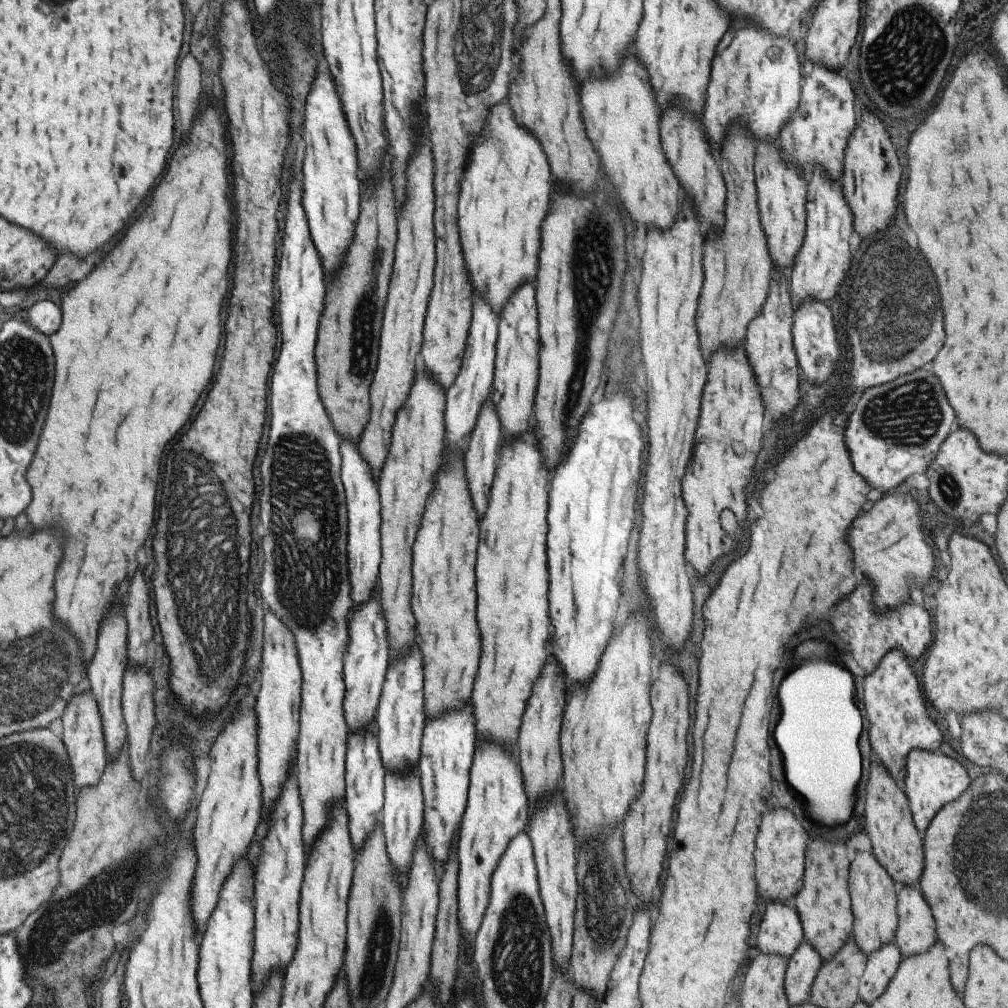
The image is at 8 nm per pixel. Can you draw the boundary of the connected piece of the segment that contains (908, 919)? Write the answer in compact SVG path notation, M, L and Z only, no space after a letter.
M898 886L896 891L894 944L902 958L927 952L935 942L936 926L926 900L917 886Z

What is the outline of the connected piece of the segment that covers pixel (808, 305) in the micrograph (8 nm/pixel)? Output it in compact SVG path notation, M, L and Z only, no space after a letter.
M802 301L792 311L792 347L796 356L801 380L809 384L823 384L831 378L837 358L839 358L839 344L835 338L835 328L831 311L825 303L820 301Z

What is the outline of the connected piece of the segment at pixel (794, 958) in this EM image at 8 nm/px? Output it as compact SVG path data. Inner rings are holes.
M805 940L786 959L784 993L789 1006L794 1007L809 1002L810 988L821 965L820 956Z

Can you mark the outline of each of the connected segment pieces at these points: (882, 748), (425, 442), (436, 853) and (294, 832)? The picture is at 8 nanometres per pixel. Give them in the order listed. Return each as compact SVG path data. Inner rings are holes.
M891 649L881 657L877 668L863 679L863 710L869 724L867 736L872 757L888 770L902 793L908 752L913 749L935 752L942 739L940 728L929 720L917 680L908 664L899 649Z
M423 372L415 374L409 398L397 412L386 454L376 486L380 502L380 561L378 564L378 600L384 617L390 658L402 658L414 644L414 618L409 610L411 600L411 544L421 522L427 494L433 490L433 474L439 468L443 450L443 390L429 382Z
M465 706L463 710L459 710L459 712L451 712L449 716L443 716L443 718L435 718L435 720L431 720L431 717L427 719L425 717L425 723L422 730L422 737L420 742L419 749L419 760L417 763L418 775L420 780L420 787L422 790L422 799L423 799L423 808L422 808L422 828L424 831L424 837L422 840L424 841L424 847L430 854L430 857L435 862L435 868L437 871L441 870L441 865L447 862L447 856L449 856L449 848L451 848L451 840L457 836L457 832L459 832L459 822L461 822L461 814L463 814L463 810L465 810L465 800L467 800L467 778L469 778L469 766L471 766L471 756L473 756L473 746L475 746L475 730L473 730L473 718L471 718L471 710L469 710L469 706Z
M287 780L281 798L275 802L271 812L271 828L263 840L263 854L255 870L253 886L253 908L255 926L253 926L253 956L251 956L251 982L255 994L261 990L261 984L267 980L267 972L275 968L285 968L295 952L297 942L297 900L303 880L303 838L301 838L301 806L295 780Z

